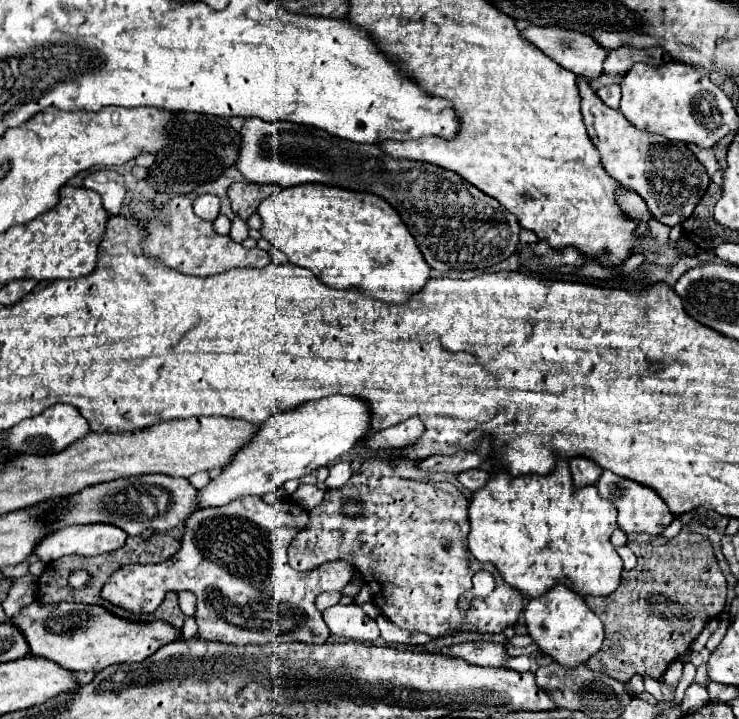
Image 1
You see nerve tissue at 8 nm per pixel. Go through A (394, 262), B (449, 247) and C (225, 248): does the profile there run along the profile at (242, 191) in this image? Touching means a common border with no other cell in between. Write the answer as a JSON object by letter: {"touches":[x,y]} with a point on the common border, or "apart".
{"A":{"touches":[265,199]},"B":{"touches":[263,183]},"C":"apart"}

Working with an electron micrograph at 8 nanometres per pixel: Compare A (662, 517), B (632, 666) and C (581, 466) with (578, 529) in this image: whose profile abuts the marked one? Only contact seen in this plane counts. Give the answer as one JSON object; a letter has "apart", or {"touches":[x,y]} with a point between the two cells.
{"A":{"touches":[609,501]},"B":{"touches":[612,593]},"C":{"touches":[572,479]}}

